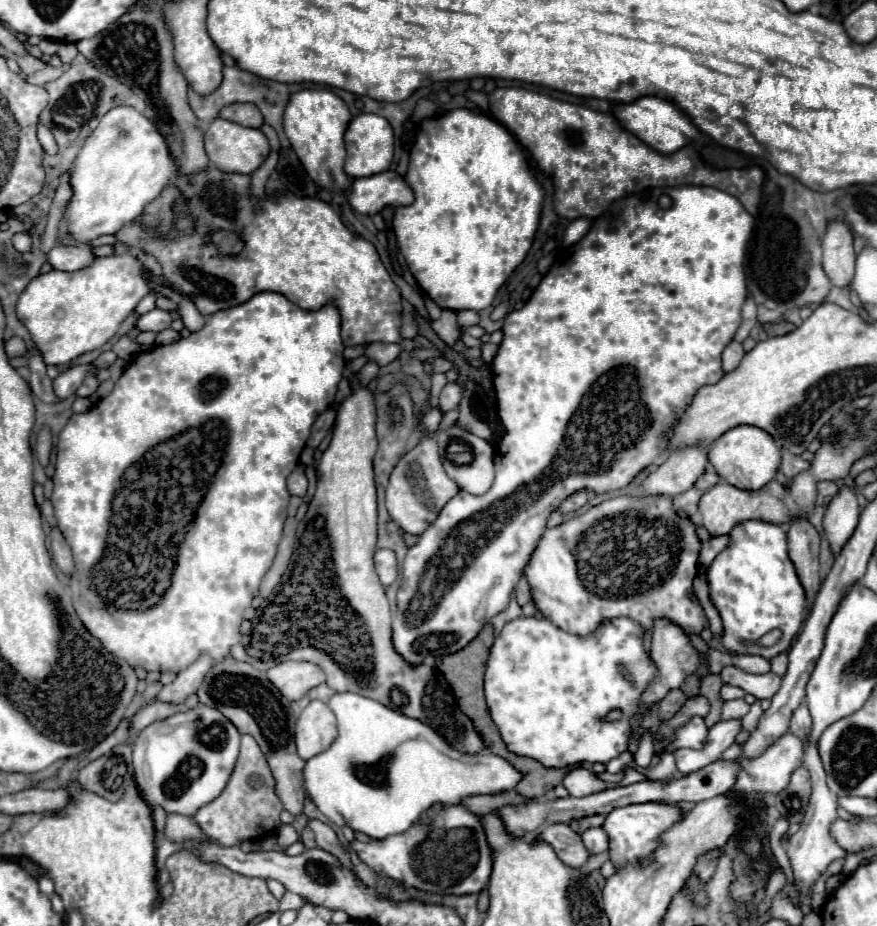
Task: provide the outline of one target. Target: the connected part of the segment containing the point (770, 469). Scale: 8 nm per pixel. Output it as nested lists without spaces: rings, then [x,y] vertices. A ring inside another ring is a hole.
[[[735,426],[709,446],[707,458],[709,464],[715,468],[715,472],[731,486],[743,490],[759,490],[769,480],[773,480],[781,462],[781,448],[773,442],[773,438],[765,430],[757,426]]]

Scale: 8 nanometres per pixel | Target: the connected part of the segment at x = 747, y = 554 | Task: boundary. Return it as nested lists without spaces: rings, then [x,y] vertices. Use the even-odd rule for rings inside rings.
[[[745,520],[739,522],[729,532],[729,546],[707,570],[709,582],[709,598],[721,614],[723,634],[717,640],[731,654],[759,654],[771,660],[775,654],[785,652],[791,646],[793,636],[799,632],[803,624],[805,612],[805,592],[793,568],[793,562],[787,554],[787,532],[785,526],[761,522],[761,520]],[[779,628],[783,636],[777,644],[769,648],[761,648],[755,642],[763,634]]]

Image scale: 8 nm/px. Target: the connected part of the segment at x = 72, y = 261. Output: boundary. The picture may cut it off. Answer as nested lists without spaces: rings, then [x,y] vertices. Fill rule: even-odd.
[[[55,246],[47,254],[47,262],[53,266],[53,270],[65,270],[73,272],[79,268],[85,268],[93,262],[93,252],[89,246]]]

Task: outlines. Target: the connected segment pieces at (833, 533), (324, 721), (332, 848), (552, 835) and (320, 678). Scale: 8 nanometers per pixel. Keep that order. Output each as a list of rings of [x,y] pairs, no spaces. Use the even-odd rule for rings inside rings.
[[[855,484],[841,486],[825,510],[823,528],[833,552],[839,552],[841,546],[849,540],[859,520],[859,504],[855,496]]]
[[[311,700],[309,706],[301,712],[295,728],[297,752],[303,760],[313,758],[315,754],[325,752],[337,736],[335,714],[321,700]]]
[[[309,820],[307,826],[313,830],[315,842],[317,842],[317,846],[319,846],[321,850],[325,850],[325,852],[337,856],[347,868],[353,870],[353,866],[351,866],[351,862],[349,862],[349,858],[347,858],[347,854],[345,854],[345,848],[343,848],[341,844],[337,844],[337,836],[335,836],[335,832],[333,832],[333,828],[331,828],[329,824],[319,822],[319,820]]]
[[[567,824],[545,826],[545,830],[537,834],[537,842],[551,844],[555,854],[561,858],[561,862],[565,862],[565,866],[579,868],[589,858],[589,852],[585,850],[581,836],[573,832]]]
[[[281,662],[267,672],[267,678],[289,700],[301,700],[311,688],[325,682],[325,672],[313,662]]]

